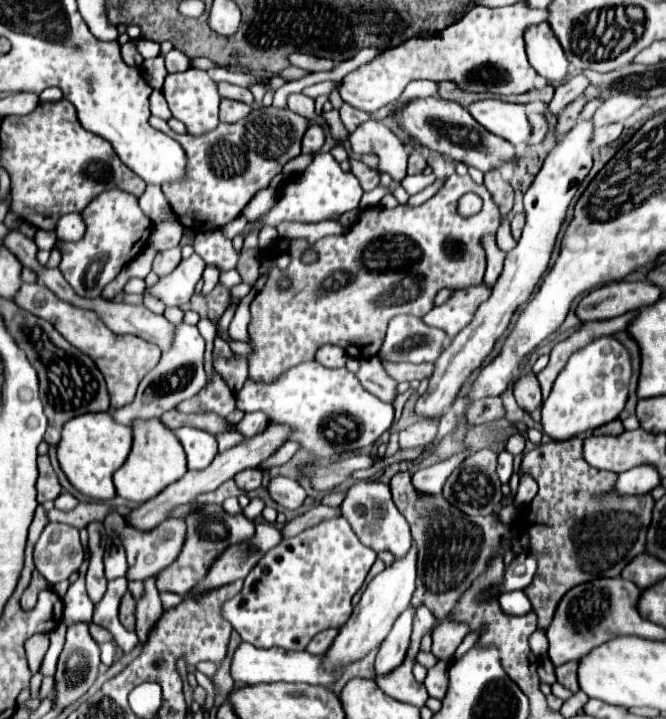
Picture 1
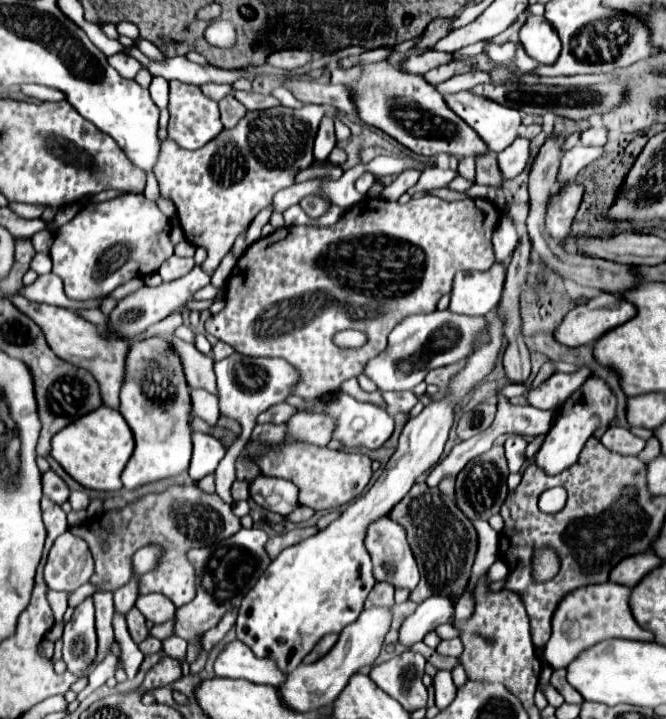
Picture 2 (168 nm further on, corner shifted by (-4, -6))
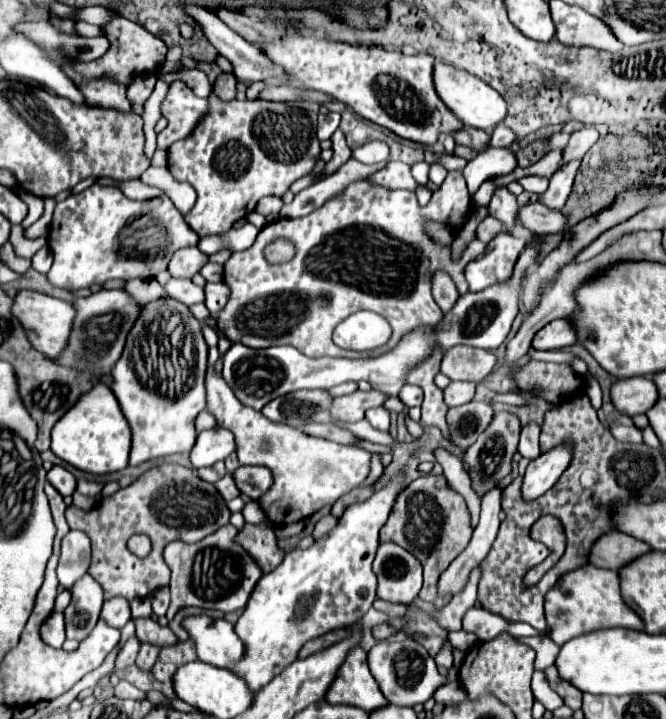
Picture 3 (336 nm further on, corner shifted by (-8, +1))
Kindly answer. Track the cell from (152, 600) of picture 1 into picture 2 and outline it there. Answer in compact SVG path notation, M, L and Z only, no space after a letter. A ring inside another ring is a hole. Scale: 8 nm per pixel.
M149 634L149 636L139 644L139 648L141 648L141 652L143 652L143 654L159 652L159 650L161 650L161 646L163 646L163 644L161 644L161 640L157 640L157 638L155 638L155 636L151 636L151 634Z

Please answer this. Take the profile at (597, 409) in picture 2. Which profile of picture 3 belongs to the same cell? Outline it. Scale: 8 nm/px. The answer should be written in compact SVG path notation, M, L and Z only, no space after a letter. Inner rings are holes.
M559 445L557 449L533 459L523 475L523 501L535 501L547 493L565 471L565 465L569 465L569 445Z

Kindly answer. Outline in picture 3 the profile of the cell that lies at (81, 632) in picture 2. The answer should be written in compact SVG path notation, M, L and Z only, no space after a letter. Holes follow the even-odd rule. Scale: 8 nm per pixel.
M85 573L85 577L75 581L75 585L71 587L71 603L65 609L67 639L83 641L87 633L95 627L101 605L103 589L89 573Z

